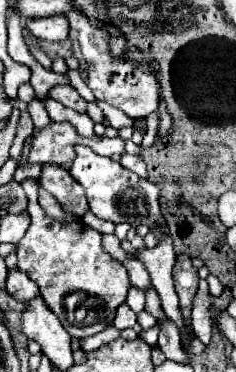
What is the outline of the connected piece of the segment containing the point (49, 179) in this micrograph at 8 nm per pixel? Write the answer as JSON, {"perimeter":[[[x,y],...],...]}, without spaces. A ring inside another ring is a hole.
{"perimeter":[[[45,164],[39,184],[61,204],[61,208],[65,208],[65,212],[81,218],[89,210],[87,196],[81,184],[73,180],[73,176],[61,166]]]}

